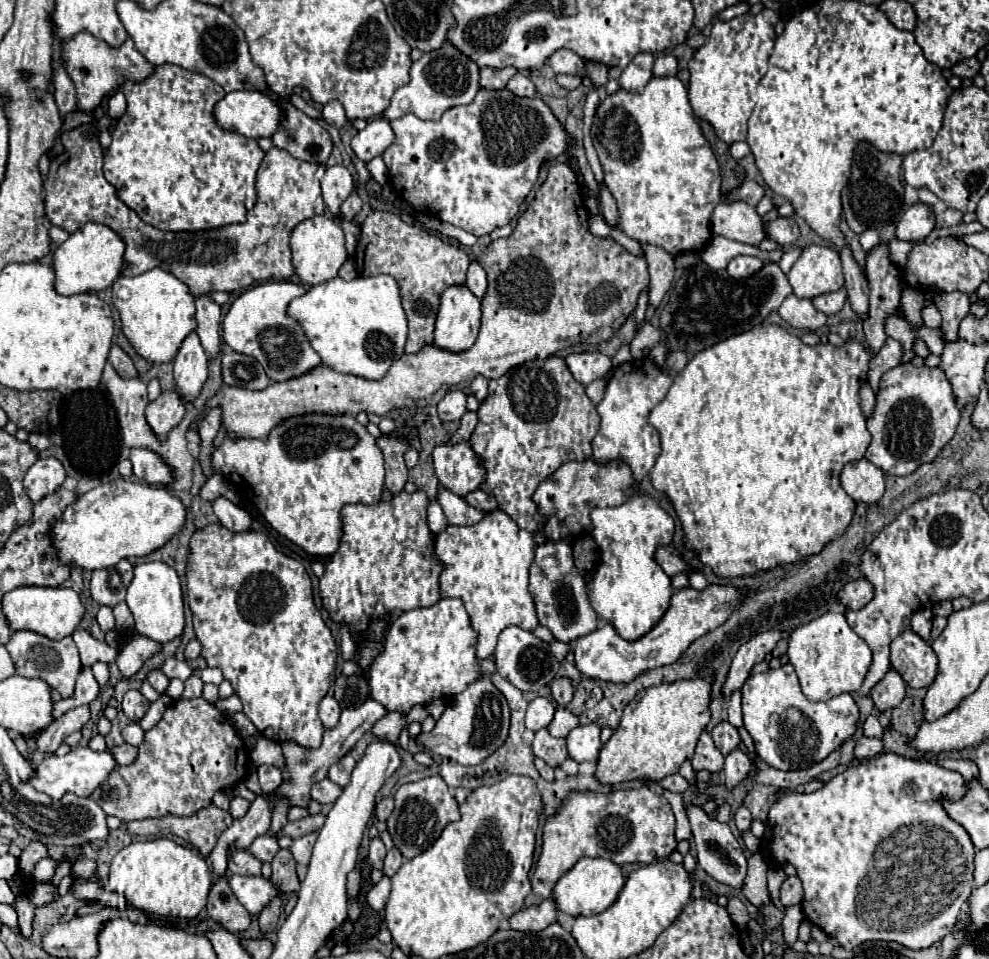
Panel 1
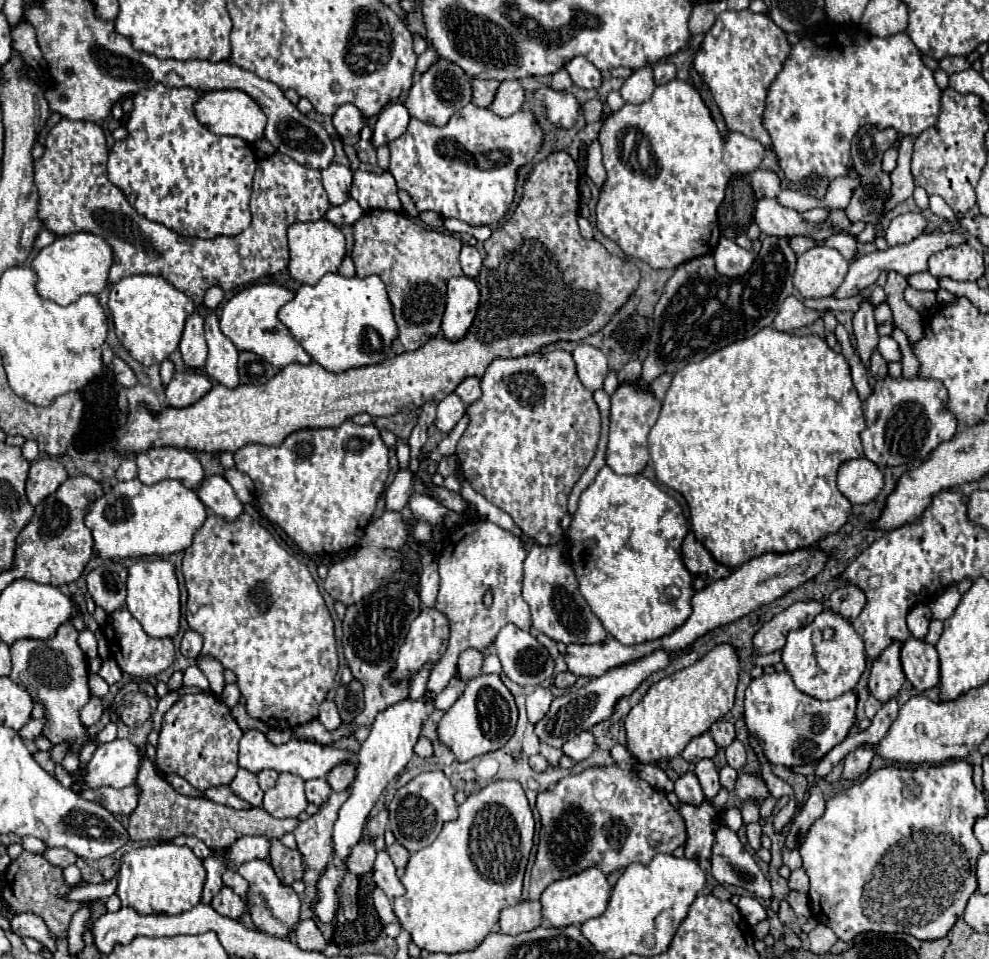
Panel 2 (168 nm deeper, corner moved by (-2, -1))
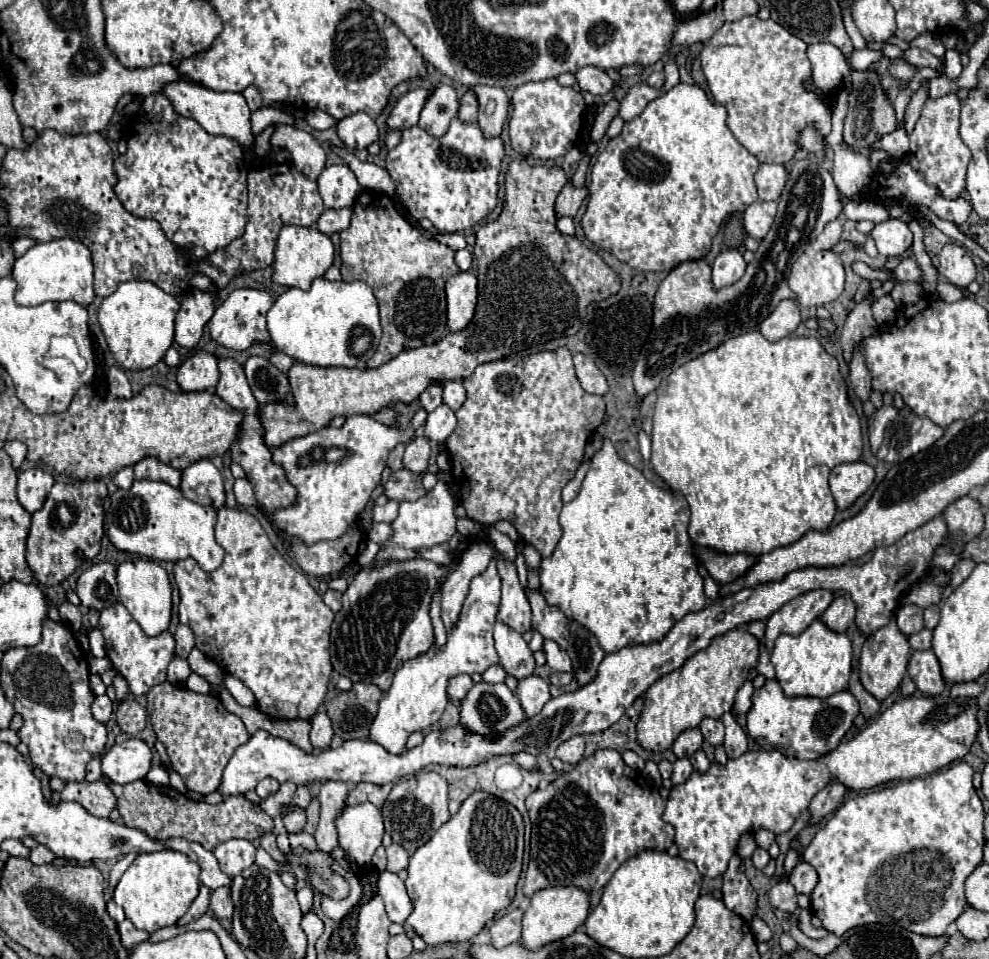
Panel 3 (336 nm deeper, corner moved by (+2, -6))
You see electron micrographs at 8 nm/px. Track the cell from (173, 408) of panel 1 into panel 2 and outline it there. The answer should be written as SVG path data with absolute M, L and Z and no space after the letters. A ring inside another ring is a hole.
M187 369L173 375L171 383L165 391L165 405L167 407L187 407L199 401L213 383L203 373L203 369Z

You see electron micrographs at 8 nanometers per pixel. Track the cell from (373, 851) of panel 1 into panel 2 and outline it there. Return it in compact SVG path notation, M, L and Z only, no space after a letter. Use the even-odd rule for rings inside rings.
M387 851L377 853L377 861L375 861L375 867L373 867L373 879L385 891L385 895L389 899L401 897L405 893L405 887L401 885L399 877L395 873L395 865L393 865L391 857L387 855Z

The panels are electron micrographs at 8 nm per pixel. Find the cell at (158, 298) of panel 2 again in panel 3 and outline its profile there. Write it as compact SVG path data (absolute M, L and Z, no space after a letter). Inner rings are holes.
M123 282L99 308L99 326L105 332L105 340L115 360L127 370L145 370L161 362L173 344L179 308L179 302L153 282Z

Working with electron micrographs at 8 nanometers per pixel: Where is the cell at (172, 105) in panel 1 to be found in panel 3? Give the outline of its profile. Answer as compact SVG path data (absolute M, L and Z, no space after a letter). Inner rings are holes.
M163 92L141 104L137 136L129 138L125 154L115 158L115 194L137 218L157 220L165 236L183 252L207 258L217 248L239 238L247 224L247 168L237 140L207 134L197 122L173 110Z

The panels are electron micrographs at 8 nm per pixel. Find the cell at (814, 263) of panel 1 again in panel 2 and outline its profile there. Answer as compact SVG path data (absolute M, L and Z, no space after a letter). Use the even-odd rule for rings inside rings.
M813 247L799 255L793 285L803 297L829 297L843 283L847 265L837 249Z

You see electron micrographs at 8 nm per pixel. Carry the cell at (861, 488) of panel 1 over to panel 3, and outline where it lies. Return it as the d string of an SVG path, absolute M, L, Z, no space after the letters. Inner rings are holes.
M865 462L839 464L831 470L829 486L831 494L841 510L849 508L861 494L869 490L875 480L875 470Z

